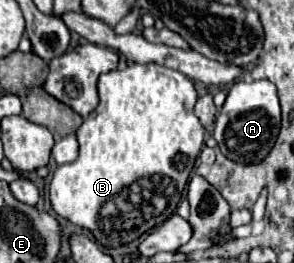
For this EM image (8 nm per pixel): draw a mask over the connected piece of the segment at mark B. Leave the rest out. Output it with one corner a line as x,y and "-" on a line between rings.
131,63
125,69
113,69
101,75
97,89
101,101
77,131
79,157
73,163
57,167
49,195
57,215
89,229
101,245
119,247
155,229
163,219
169,219
175,213
195,159
203,147
205,129
193,113
197,101
193,81
175,69
155,63

